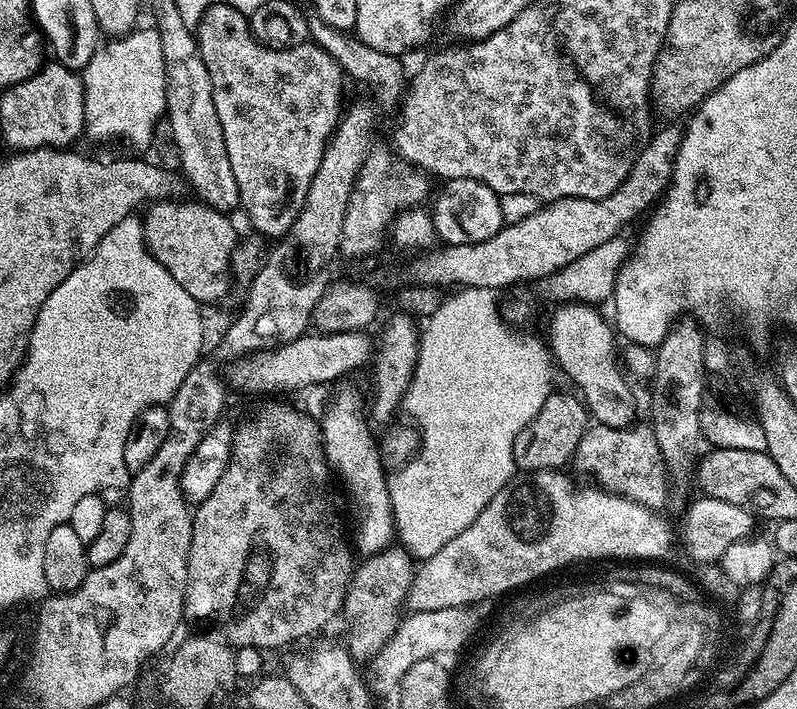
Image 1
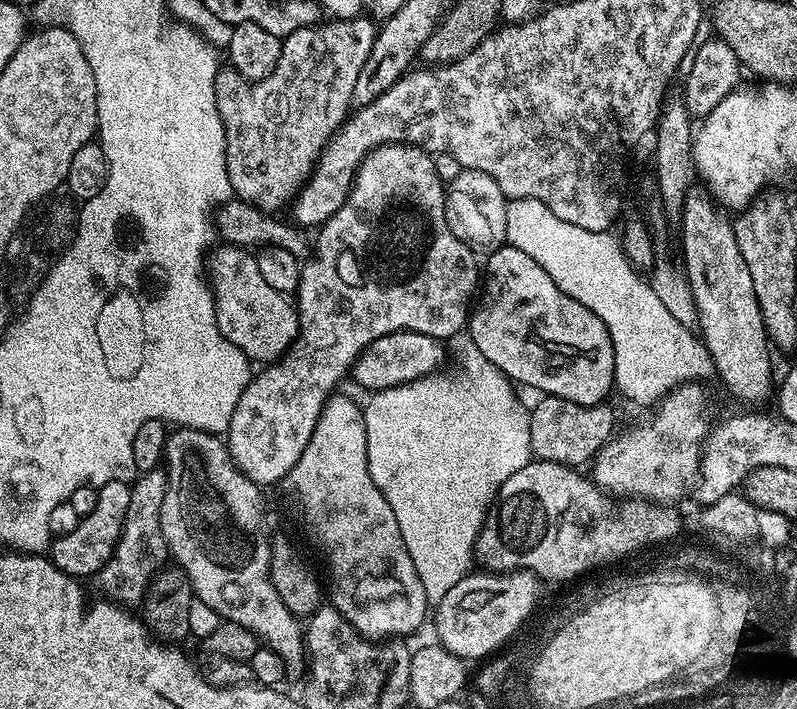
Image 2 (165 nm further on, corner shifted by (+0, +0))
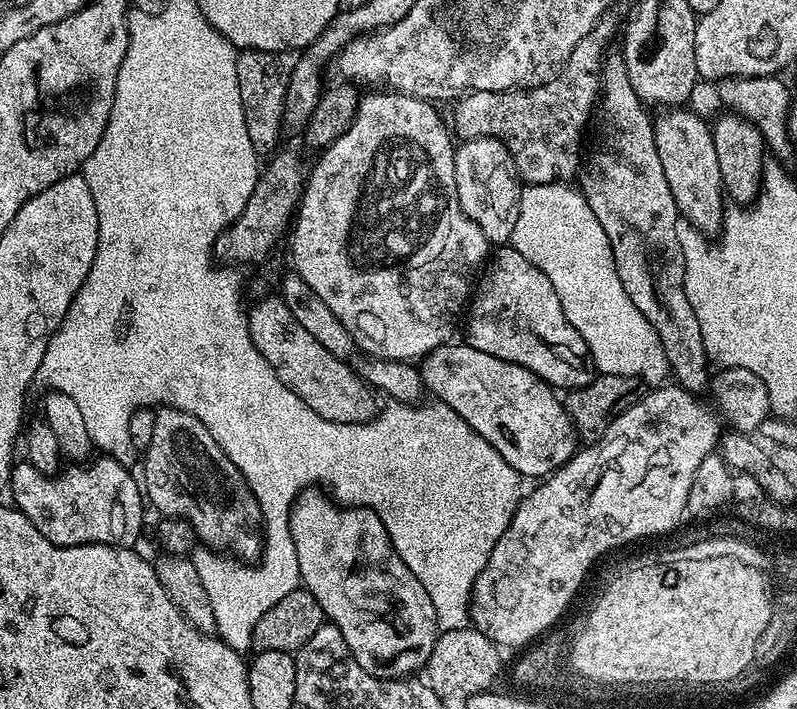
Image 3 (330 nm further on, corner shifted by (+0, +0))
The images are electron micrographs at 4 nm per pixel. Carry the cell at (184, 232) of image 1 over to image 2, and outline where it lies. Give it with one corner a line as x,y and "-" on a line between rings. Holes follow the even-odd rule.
247,247
218,248
206,260
206,275
216,307
218,330
249,361
279,360
296,343
300,334
300,315
296,313
295,303
264,281
256,257

